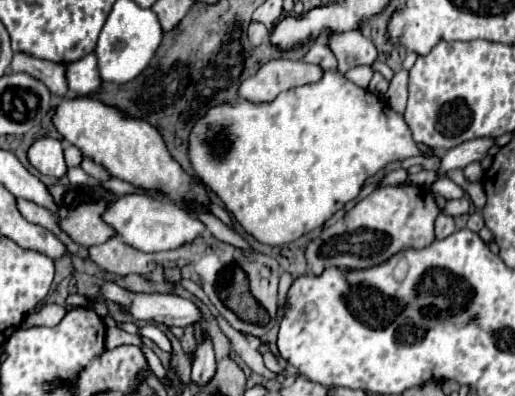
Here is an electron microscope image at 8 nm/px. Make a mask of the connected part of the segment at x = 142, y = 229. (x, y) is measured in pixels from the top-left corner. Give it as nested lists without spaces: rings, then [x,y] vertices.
[[[120,195],[112,203],[108,203],[102,219],[114,229],[114,235],[124,239],[124,243],[140,249],[140,251],[168,251],[176,249],[188,241],[192,241],[198,233],[204,231],[204,225],[198,217],[190,215],[182,207],[166,199],[154,199],[148,195]]]

